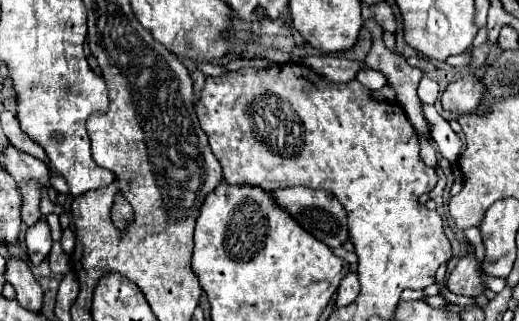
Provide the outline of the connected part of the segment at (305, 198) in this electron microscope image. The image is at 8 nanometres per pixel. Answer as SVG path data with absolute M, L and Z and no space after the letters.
M286 187L286 189L272 191L272 195L278 201L278 205L282 205L306 231L316 235L316 239L324 241L328 247L336 249L348 241L346 209L328 191L314 191L314 189L306 189L306 187Z

